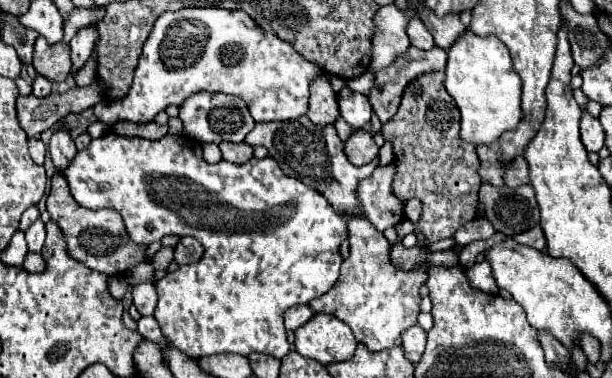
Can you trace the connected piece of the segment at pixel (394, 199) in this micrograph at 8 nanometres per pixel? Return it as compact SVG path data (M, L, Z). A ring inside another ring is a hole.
M394 160L386 166L376 168L370 178L360 180L358 184L356 196L358 196L360 216L370 220L370 224L380 228L380 232L394 228L396 224L406 220L404 214L406 202L392 192L392 180L396 168L398 162Z

